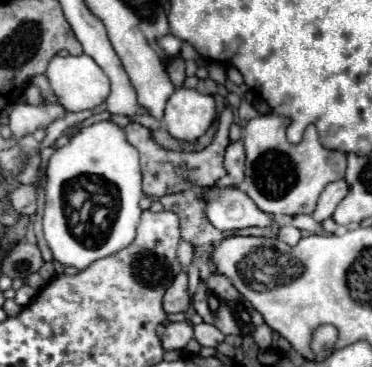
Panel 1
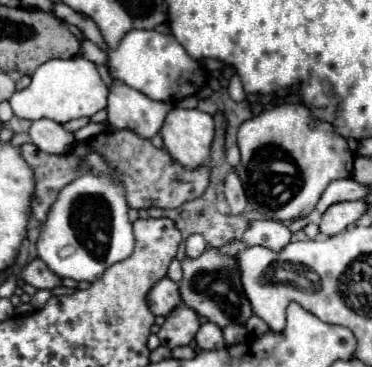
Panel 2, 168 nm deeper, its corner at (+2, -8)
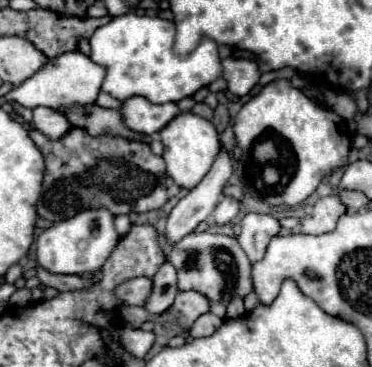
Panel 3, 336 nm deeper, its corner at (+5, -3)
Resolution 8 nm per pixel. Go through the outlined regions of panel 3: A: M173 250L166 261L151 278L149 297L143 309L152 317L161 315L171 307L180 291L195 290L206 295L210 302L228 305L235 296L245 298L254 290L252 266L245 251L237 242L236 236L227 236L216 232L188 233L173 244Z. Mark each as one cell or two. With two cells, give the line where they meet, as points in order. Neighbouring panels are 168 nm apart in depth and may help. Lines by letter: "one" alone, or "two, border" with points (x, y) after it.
A: two, border (166, 261), (168, 260), (172, 264), (177, 277), (177, 287), (180, 290)

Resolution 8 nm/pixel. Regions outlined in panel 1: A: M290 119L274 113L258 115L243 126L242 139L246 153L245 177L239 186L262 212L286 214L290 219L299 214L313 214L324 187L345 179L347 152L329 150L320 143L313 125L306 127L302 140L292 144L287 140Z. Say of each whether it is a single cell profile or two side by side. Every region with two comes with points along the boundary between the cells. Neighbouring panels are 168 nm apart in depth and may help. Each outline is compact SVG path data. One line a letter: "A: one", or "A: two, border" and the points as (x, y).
A: one

